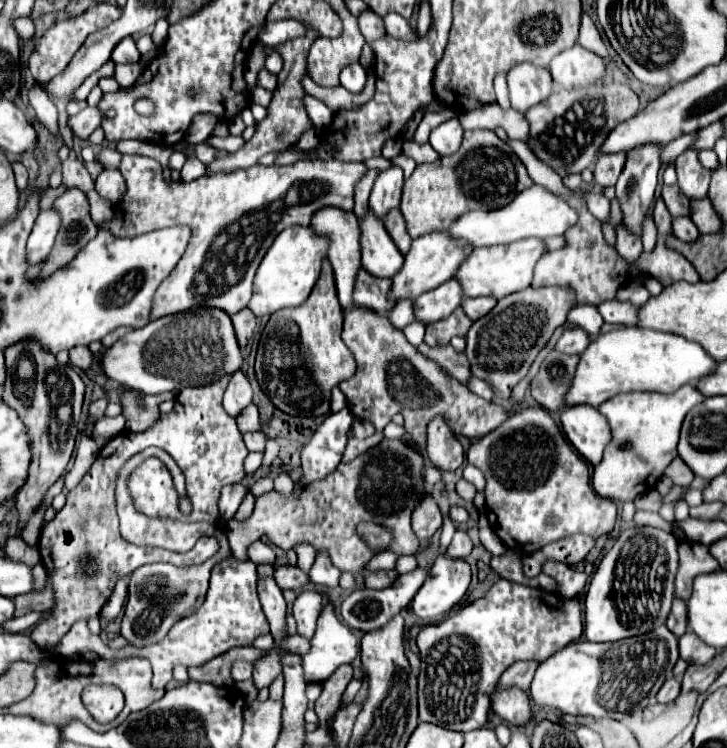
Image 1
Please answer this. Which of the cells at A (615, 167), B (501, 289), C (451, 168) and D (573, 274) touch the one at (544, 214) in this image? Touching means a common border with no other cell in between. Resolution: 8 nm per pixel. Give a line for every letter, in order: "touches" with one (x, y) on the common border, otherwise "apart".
A: apart
B: touches (507, 243)
C: touches (489, 210)
D: touches (571, 206)

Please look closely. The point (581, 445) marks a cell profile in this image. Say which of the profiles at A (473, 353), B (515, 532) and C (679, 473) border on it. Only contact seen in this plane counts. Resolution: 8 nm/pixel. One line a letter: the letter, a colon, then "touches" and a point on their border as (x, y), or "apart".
A: apart
B: touches (574, 448)
C: apart

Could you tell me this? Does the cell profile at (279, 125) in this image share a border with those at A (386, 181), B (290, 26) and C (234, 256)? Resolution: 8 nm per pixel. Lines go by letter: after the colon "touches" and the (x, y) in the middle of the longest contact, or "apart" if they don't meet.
A: apart
B: touches (293, 39)
C: touches (231, 171)

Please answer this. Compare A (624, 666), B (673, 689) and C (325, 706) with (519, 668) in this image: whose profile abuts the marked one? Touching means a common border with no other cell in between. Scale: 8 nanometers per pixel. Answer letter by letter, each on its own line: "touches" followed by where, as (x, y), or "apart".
A: touches (533, 675)
B: apart
C: apart

